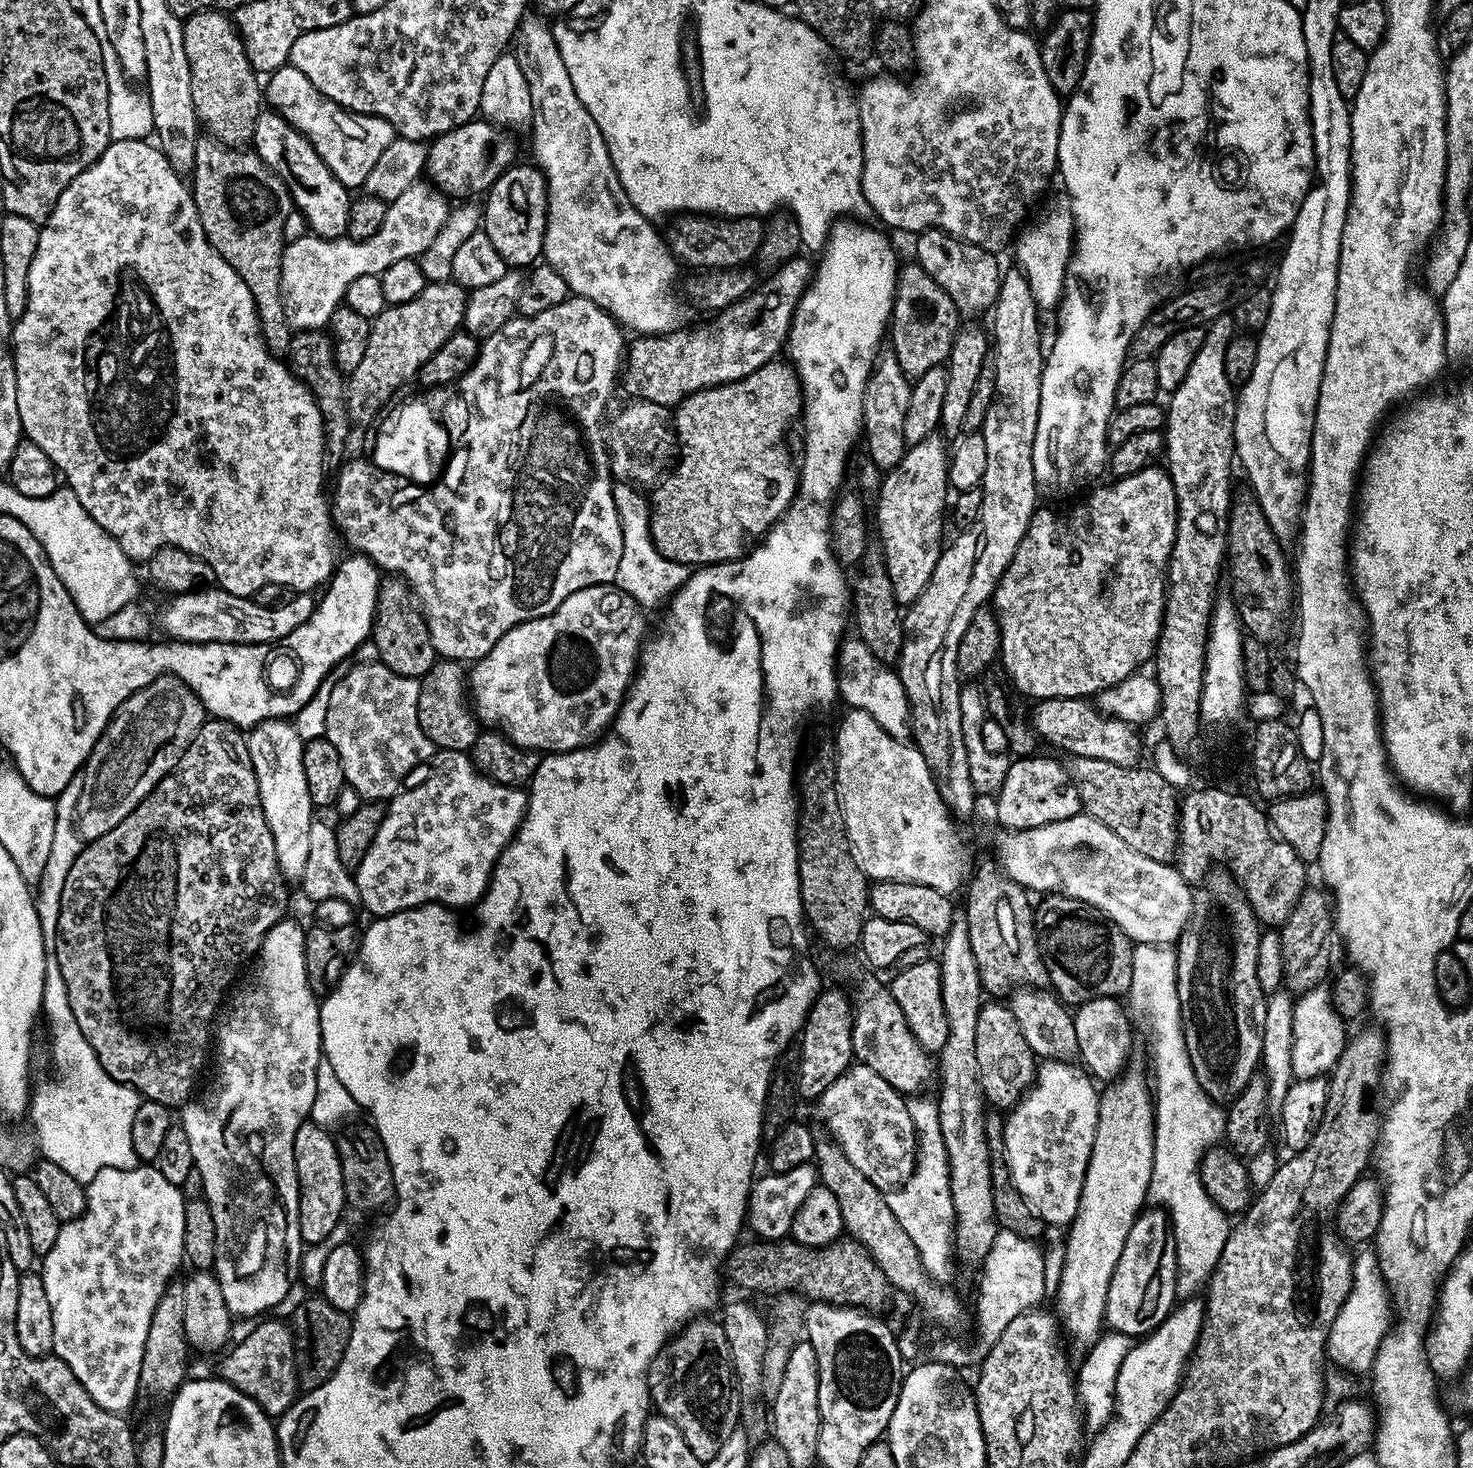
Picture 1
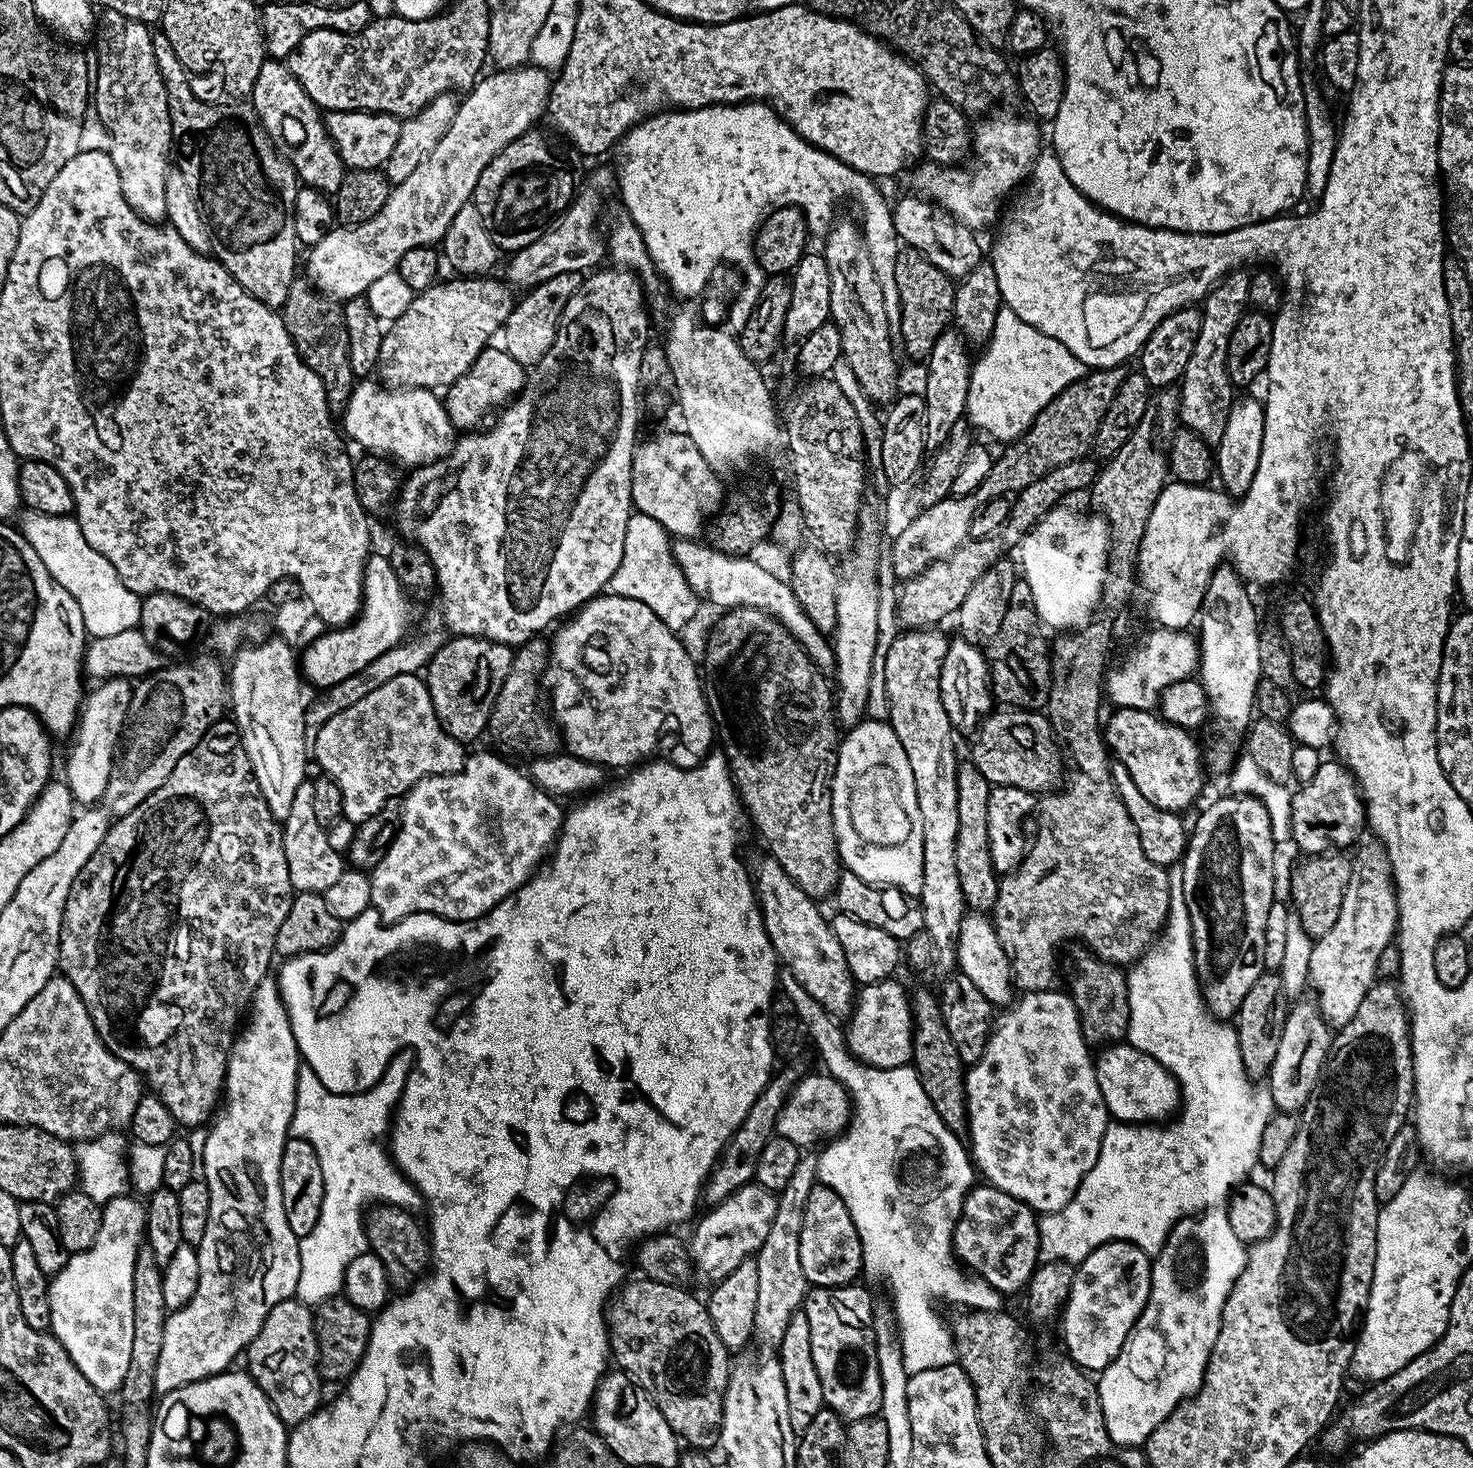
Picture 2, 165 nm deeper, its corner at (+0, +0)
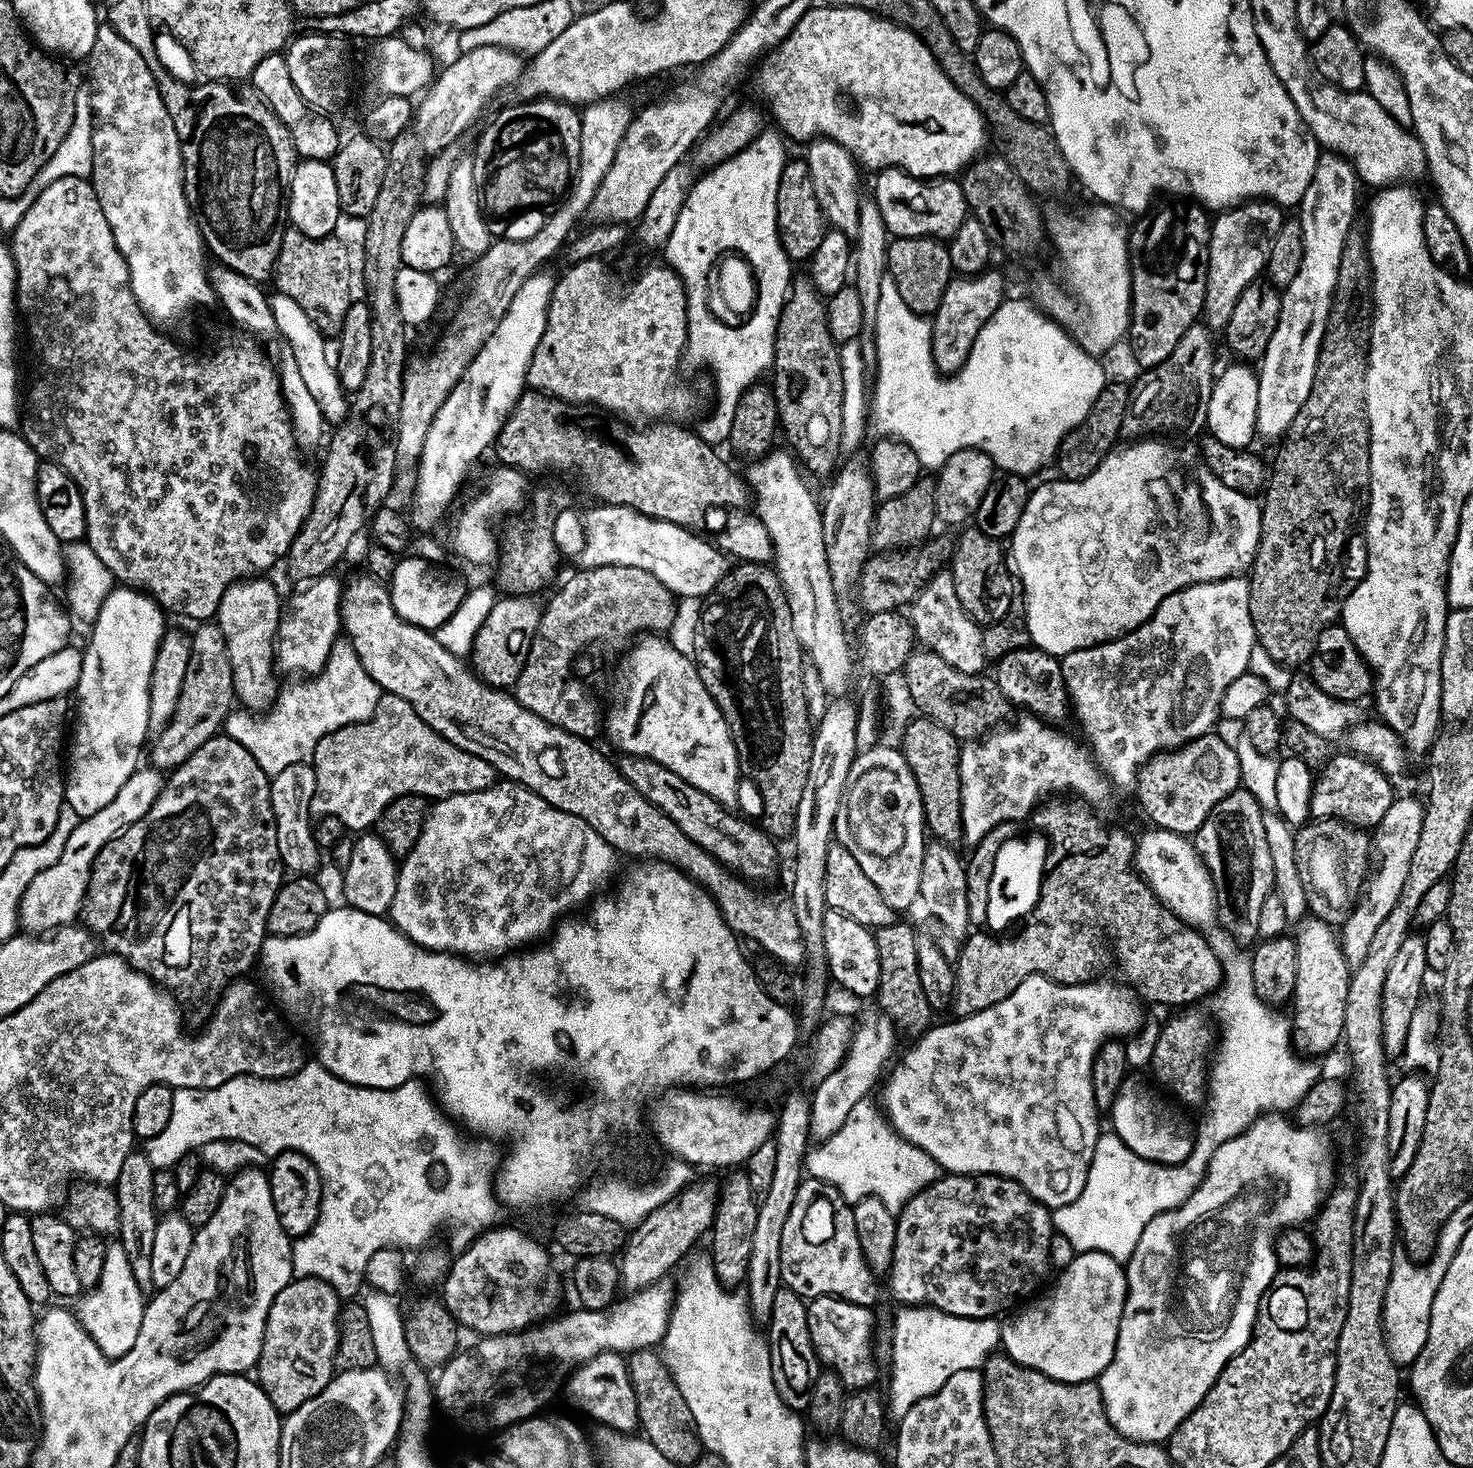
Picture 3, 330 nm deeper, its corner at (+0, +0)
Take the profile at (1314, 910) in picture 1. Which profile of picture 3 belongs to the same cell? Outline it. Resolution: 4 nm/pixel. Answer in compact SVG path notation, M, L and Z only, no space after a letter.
M1318 820L1301 824L1295 829L1294 859L1298 865L1298 874L1302 878L1302 890L1306 890L1306 902L1311 915L1322 922L1333 926L1343 925L1352 913L1359 900L1361 891L1370 875L1370 860L1374 852L1374 844L1365 829L1357 828L1354 824L1346 824L1343 820Z

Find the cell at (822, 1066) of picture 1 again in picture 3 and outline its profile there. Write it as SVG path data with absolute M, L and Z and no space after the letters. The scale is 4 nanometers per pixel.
M717 1181L693 1182L674 1198L658 1206L640 1224L631 1229L618 1256L620 1287L625 1293L641 1292L652 1284L661 1283L664 1275L699 1242L709 1235L716 1213Z

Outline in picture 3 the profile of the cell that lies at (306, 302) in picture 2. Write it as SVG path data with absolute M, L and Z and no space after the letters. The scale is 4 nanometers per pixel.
M293 226L285 227L282 246L276 259L275 291L286 294L306 310L325 337L339 337L346 310L354 303L352 296L352 260L339 235L312 238Z

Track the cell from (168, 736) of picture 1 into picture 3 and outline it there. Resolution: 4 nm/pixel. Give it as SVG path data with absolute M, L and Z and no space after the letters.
M204 622L197 628L200 629L191 633L192 653L186 670L186 682L182 682L178 706L166 730L162 730L162 734L151 741L150 764L157 770L171 770L186 762L186 758L190 758L190 754L194 754L198 746L221 731L224 719L234 708L234 682L226 637L222 634L220 625L215 622Z

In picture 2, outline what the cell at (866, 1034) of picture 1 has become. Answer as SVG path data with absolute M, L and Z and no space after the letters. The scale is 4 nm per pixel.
M765 855L764 860L754 864L754 887L756 903L764 919L764 929L776 951L777 961L788 968L802 982L806 994L814 998L833 1018L844 1018L852 1011L858 984L852 978L846 956L829 917L820 913L821 905L778 866L773 856Z

